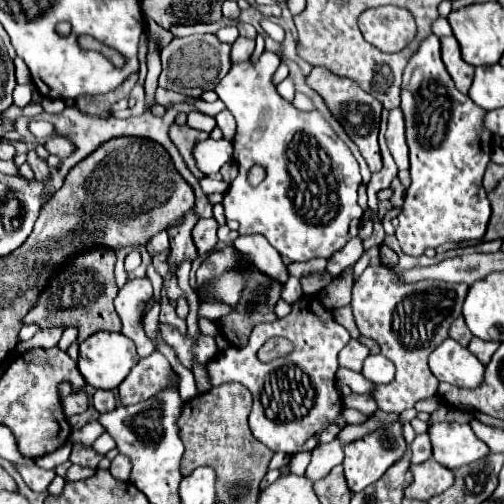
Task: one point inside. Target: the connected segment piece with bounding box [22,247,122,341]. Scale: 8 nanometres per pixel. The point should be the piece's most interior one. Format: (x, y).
(81, 292)

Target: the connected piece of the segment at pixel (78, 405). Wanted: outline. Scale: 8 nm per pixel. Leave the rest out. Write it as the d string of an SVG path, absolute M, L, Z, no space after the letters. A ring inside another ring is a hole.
M72 391L64 401L64 413L66 417L72 417L72 415L78 415L82 411L88 409L88 395L84 391Z

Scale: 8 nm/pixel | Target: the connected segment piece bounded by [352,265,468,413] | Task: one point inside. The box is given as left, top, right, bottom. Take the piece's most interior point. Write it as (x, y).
(408, 321)

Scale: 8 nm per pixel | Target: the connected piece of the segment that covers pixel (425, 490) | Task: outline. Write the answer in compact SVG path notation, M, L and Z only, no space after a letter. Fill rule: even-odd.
M428 459L420 465L410 465L410 471L412 471L414 479L404 489L404 495L410 499L428 501L434 495L444 493L454 483L452 471L434 459Z

